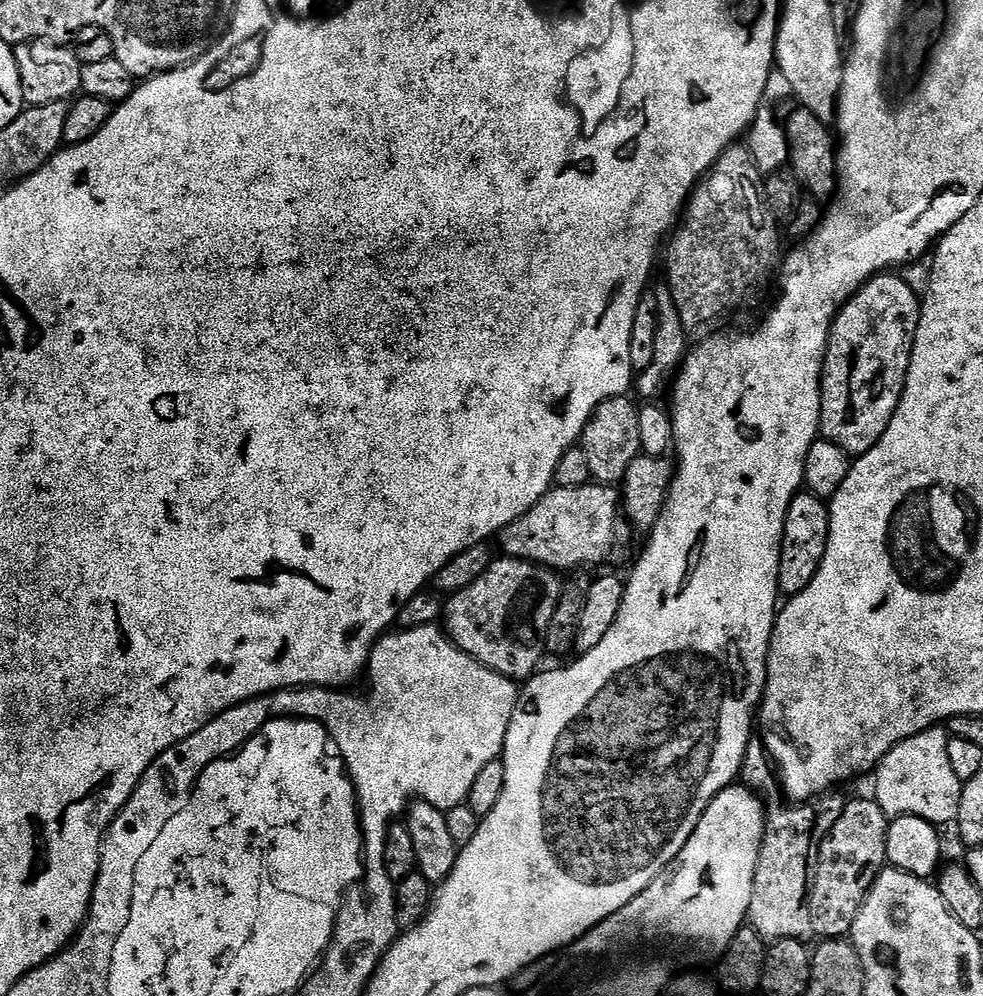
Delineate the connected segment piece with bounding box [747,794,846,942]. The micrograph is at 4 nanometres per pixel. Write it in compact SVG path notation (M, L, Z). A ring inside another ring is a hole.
M837 794L817 796L807 802L789 803L789 808L776 808L767 813L764 825L764 841L758 854L758 862L754 870L754 890L750 894L747 923L764 935L769 941L797 940L808 938L814 932L814 913L810 903L810 889L814 879L816 862L820 858L820 847L830 834L834 822L842 818L845 797Z

